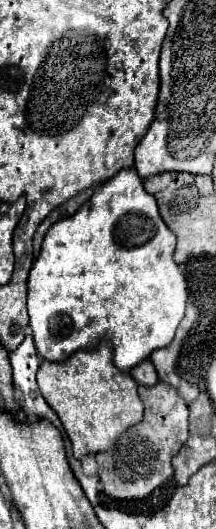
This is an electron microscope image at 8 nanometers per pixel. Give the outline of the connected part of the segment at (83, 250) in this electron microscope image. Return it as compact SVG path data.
M134 168L120 170L102 188L98 188L98 192L74 216L64 218L64 220L56 222L54 226L50 226L50 230L44 236L40 254L34 260L34 264L30 268L30 274L28 274L28 316L30 316L30 328L32 328L32 334L34 334L34 344L36 344L36 350L38 350L40 358L48 360L48 362L64 362L74 352L78 352L78 350L94 350L94 348L98 348L98 344L102 340L108 340L112 344L112 350L114 350L114 364L116 364L116 368L118 370L130 370L136 364L140 364L142 360L146 360L154 350L166 348L172 342L176 326L180 324L180 320L184 316L184 306L186 306L186 298L188 298L186 278L178 270L176 262L172 260L174 246L176 246L174 234L162 222L154 196L150 196L144 190L142 178L138 176L138 172Z

